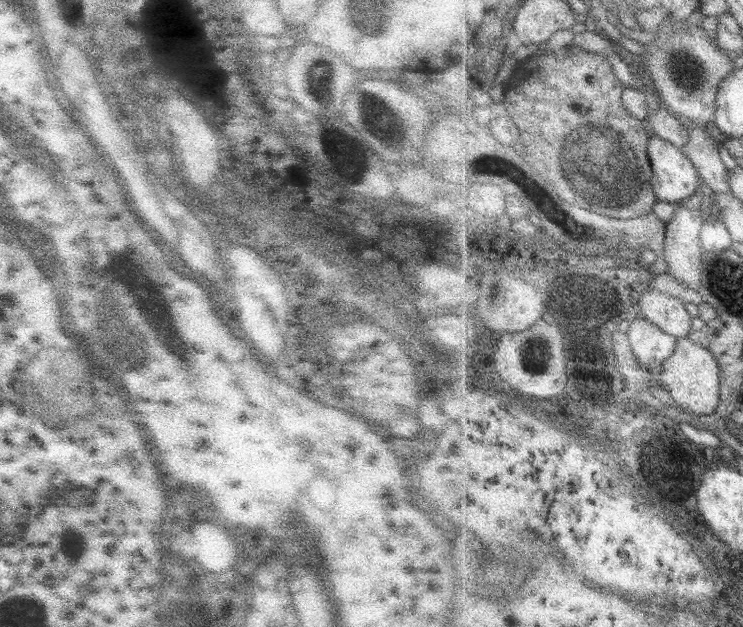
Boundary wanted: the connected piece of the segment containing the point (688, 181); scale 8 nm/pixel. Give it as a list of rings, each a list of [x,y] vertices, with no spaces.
[[[652,135],[653,187],[660,201],[683,204],[704,184],[697,165],[680,147]]]

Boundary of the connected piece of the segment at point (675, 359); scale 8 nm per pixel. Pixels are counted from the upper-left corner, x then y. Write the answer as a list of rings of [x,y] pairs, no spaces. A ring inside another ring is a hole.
[[[689,336],[679,339],[675,355],[665,362],[660,379],[678,406],[698,417],[714,415],[721,407],[721,364],[712,349],[698,344]]]

